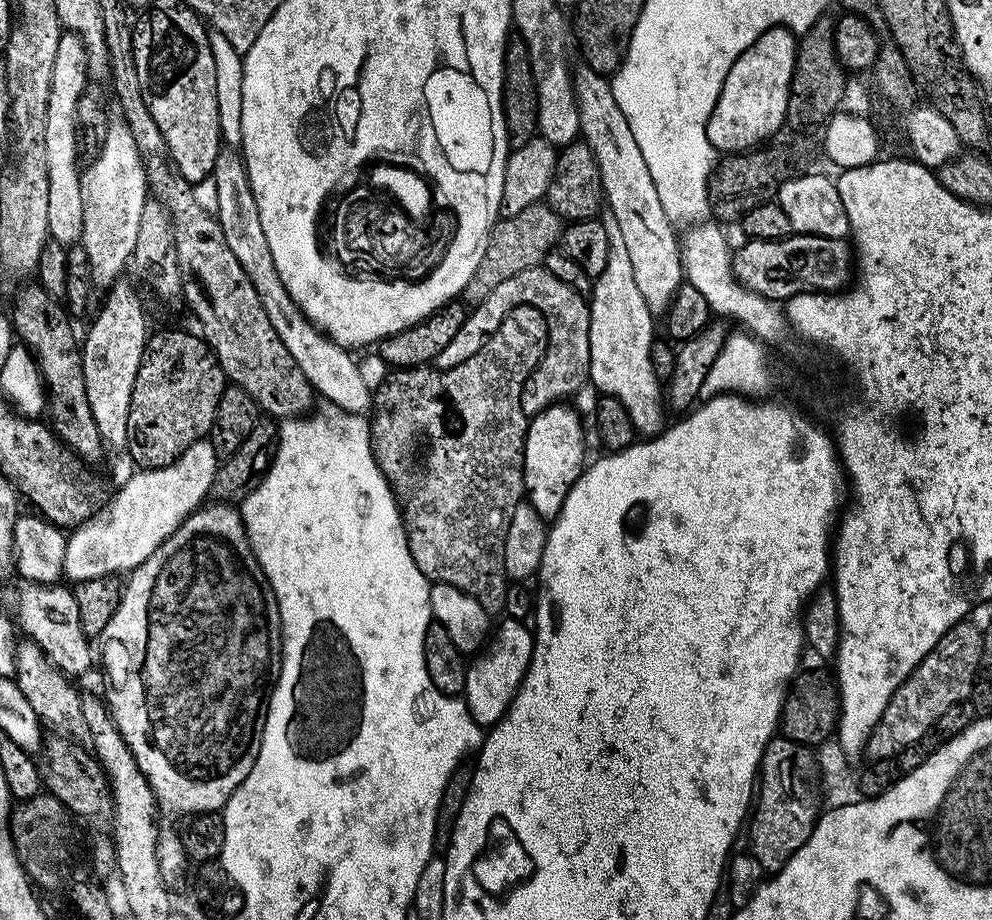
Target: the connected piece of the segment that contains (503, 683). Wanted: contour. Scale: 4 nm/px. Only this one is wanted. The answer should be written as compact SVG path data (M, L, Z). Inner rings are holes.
M508 618L501 622L487 646L468 664L466 686L462 696L471 717L482 726L491 726L504 716L524 680L533 656L535 635L518 620Z

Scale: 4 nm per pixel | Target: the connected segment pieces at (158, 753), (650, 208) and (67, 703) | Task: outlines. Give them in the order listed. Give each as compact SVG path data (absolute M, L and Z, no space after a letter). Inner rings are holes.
M228 502L205 503L203 506L197 508L195 512L185 517L183 522L177 526L177 529L174 530L141 565L130 572L127 579L129 579L128 585L123 585L120 593L120 602L116 605L114 614L102 633L102 641L104 640L104 672L108 675L108 696L106 695L108 710L118 726L122 738L132 751L142 774L147 778L148 785L152 788L152 793L155 796L157 805L159 805L161 809L169 808L172 812L188 812L187 814L220 812L224 805L228 803L228 799L234 794L234 790L238 790L238 786L243 784L244 780L250 774L254 762L258 758L258 750L260 749L262 734L266 726L266 718L268 717L268 703L272 697L272 691L276 689L276 680L280 677L280 615L278 614L278 602L276 601L274 590L262 570L262 566L256 560L254 553L252 553L252 544L249 542L248 532L244 528L244 518L241 509Z
M587 66L577 67L572 73L572 89L576 95L578 118L580 119L580 136L584 143L594 150L594 158L600 171L600 186L606 197L606 208L614 214L614 222L618 222L618 230L622 230L622 238L626 242L626 250L630 253L630 263L634 269L634 282L638 282L638 291L646 300L646 306L653 314L667 313L676 292L684 280L684 269L680 267L680 240L669 220L666 210L662 210L662 201L658 198L658 190L654 190L654 178L650 178L650 169L642 158L642 150L638 150L638 142L634 142L634 134L630 134L630 122L626 122L626 114L614 102L612 85L601 73Z
M21 639L16 645L14 679L34 708L34 713L49 729L52 727L52 730L59 730L72 738L87 737L86 722L82 718L81 693L76 692L75 686L71 684L73 681L67 675L53 667L44 651L32 639Z

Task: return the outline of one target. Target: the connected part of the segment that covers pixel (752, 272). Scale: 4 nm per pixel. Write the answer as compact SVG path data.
M793 234L781 240L745 239L743 243L744 245L740 249L735 249L732 252L732 273L743 288L748 288L759 296L765 296L767 300L787 302L791 296L806 294L807 292L830 292L835 294L849 283L854 272L854 256L850 248L848 253L847 243L844 240Z

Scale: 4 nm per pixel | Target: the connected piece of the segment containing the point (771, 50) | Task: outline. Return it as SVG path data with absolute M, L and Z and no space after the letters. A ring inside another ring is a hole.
M788 28L766 30L730 66L718 102L708 119L706 134L720 154L747 153L763 145L788 118L788 95L796 61L797 33Z

